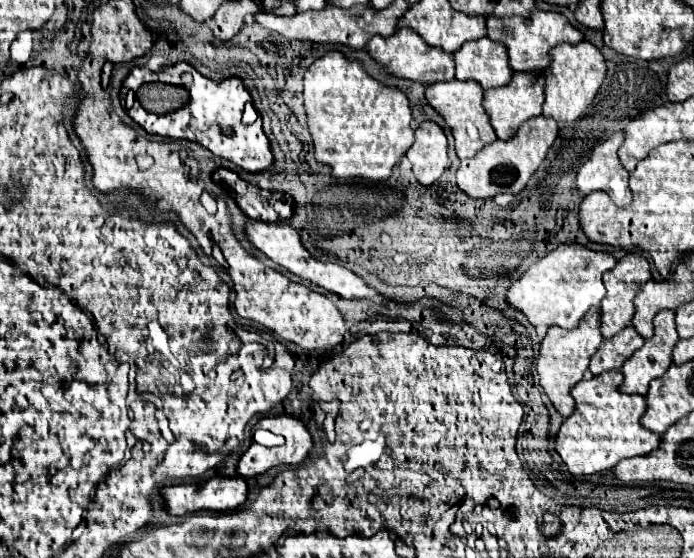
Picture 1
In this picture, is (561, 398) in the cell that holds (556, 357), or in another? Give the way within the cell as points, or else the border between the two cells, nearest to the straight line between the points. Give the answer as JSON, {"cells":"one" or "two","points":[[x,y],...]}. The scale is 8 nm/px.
{"cells":"one","points":[[550,379]]}

